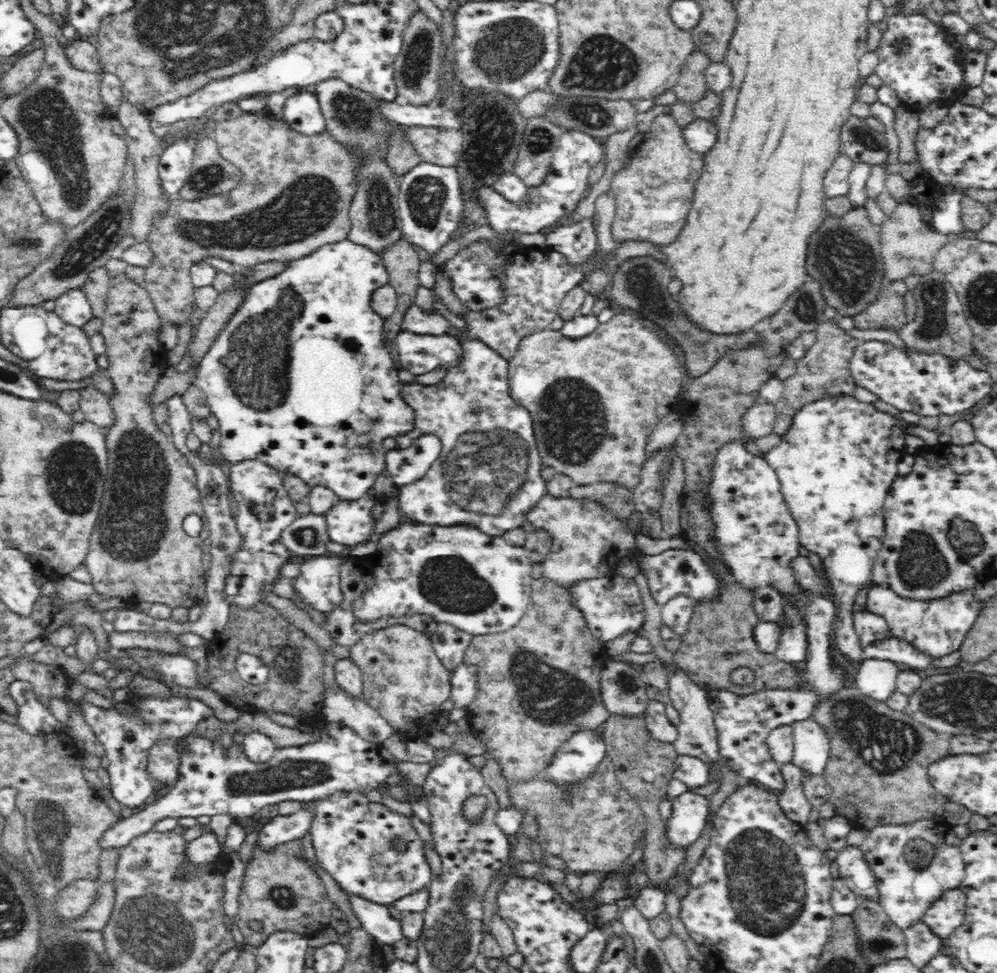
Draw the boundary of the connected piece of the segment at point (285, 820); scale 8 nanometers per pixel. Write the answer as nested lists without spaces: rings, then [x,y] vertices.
[[[303,807],[302,810],[292,815],[278,815],[264,824],[258,832],[256,847],[261,854],[272,854],[278,846],[284,846],[286,842],[301,839],[308,835],[310,811]]]

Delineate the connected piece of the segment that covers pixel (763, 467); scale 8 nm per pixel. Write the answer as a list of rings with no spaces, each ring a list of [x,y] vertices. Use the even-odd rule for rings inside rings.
[[[726,444],[722,452],[718,452],[718,464],[714,466],[714,520],[718,525],[722,555],[730,564],[730,571],[747,584],[748,588],[758,588],[765,584],[774,584],[781,593],[794,592],[792,571],[789,560],[798,556],[800,546],[799,528],[790,512],[786,497],[782,494],[781,484],[776,471],[762,457],[754,456],[746,451],[742,444]]]

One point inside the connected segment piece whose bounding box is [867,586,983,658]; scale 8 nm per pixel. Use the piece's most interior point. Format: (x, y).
(938, 628)

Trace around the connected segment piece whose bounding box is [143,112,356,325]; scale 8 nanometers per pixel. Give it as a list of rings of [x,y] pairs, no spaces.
[[[262,112],[246,113],[236,119],[218,123],[211,122],[211,124],[214,126],[214,131],[211,134],[212,138],[218,144],[222,157],[230,160],[230,162],[239,169],[241,181],[236,188],[226,193],[216,193],[195,199],[184,199],[180,196],[166,197],[165,209],[162,214],[160,214],[160,217],[156,216],[152,219],[149,233],[145,236],[146,240],[144,241],[148,244],[153,256],[145,266],[143,284],[146,289],[148,289],[150,297],[152,297],[154,305],[156,305],[158,312],[161,313],[163,320],[170,319],[180,325],[182,322],[186,322],[186,320],[191,318],[192,306],[195,303],[195,294],[193,293],[190,283],[190,270],[195,262],[206,259],[218,259],[245,267],[254,266],[260,264],[260,262],[268,262],[269,260],[279,260],[282,262],[296,260],[314,253],[323,245],[346,239],[351,227],[351,222],[349,221],[349,206],[356,189],[353,159],[351,159],[338,144],[335,144],[334,141],[330,139],[328,133],[325,132],[324,135],[315,138],[302,137],[284,129],[282,123],[278,122],[276,118],[262,114]]]

